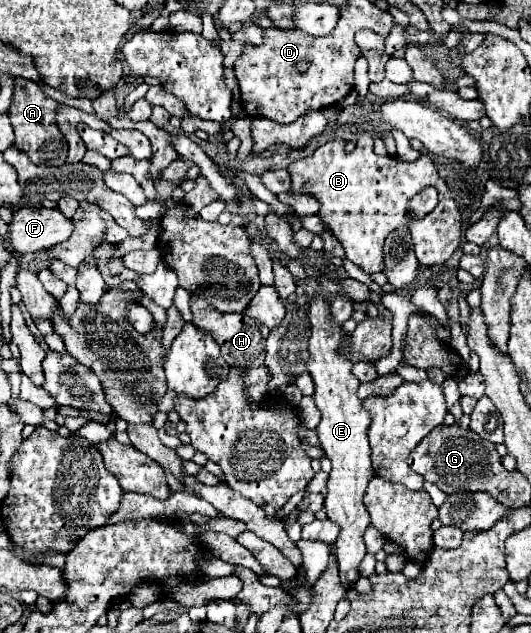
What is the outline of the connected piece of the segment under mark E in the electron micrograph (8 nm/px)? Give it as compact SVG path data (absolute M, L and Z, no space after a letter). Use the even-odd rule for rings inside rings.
M315 298L309 304L309 320L311 320L311 338L309 338L309 360L307 370L315 382L315 406L321 412L321 422L317 426L317 436L321 448L333 462L329 480L327 480L327 494L325 494L325 512L331 522L335 522L341 532L335 542L335 556L339 558L339 576L343 586L353 588L359 580L359 564L367 554L363 532L369 526L369 512L363 504L363 496L367 484L371 482L373 468L371 468L371 448L367 442L367 428L369 428L369 412L361 408L361 400L357 398L359 380L351 374L351 362L345 356L339 356L337 348L343 340L341 326L331 324L329 318L329 304L323 298Z

